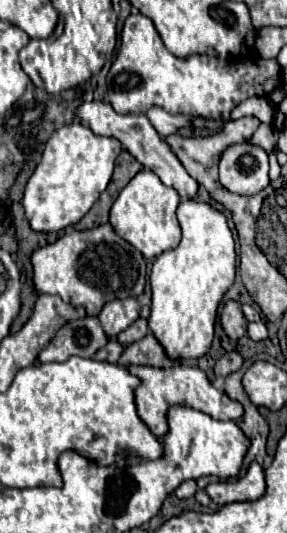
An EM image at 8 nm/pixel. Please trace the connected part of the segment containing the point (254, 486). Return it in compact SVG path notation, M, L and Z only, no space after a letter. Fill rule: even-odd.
M251 464L247 474L235 482L215 482L209 484L207 494L217 506L225 506L231 502L245 502L245 500L259 500L267 486L263 478L263 468L259 464Z

